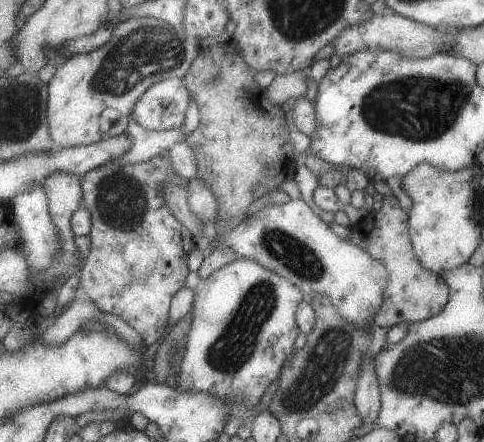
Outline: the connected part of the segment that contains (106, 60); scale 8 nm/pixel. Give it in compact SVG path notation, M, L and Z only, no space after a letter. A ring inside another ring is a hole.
M132 17L132 19L126 19L126 21L119 21L114 27L114 36L111 41L108 42L108 45L100 49L96 49L96 51L92 51L92 53L81 53L74 54L71 58L68 58L67 61L58 66L58 73L56 73L56 77L52 78L52 81L49 83L49 124L51 129L52 139L55 141L55 145L58 149L62 148L73 148L76 146L87 146L95 143L100 143L101 141L110 139L111 137L126 134L128 133L127 129L130 125L130 120L133 117L134 109L136 107L136 103L138 100L152 87L152 85L156 85L156 83L160 83L160 81L164 81L168 78L184 78L187 73L190 71L191 67L195 64L196 58L200 55L200 46L199 40L196 38L191 38L184 33L184 31L180 31L176 29L175 26L170 25L167 21L154 18L154 17ZM106 109L116 109L120 113L119 119L117 119L114 123L112 123L112 127L108 129L106 132L102 131L102 115L104 115L104 111Z

